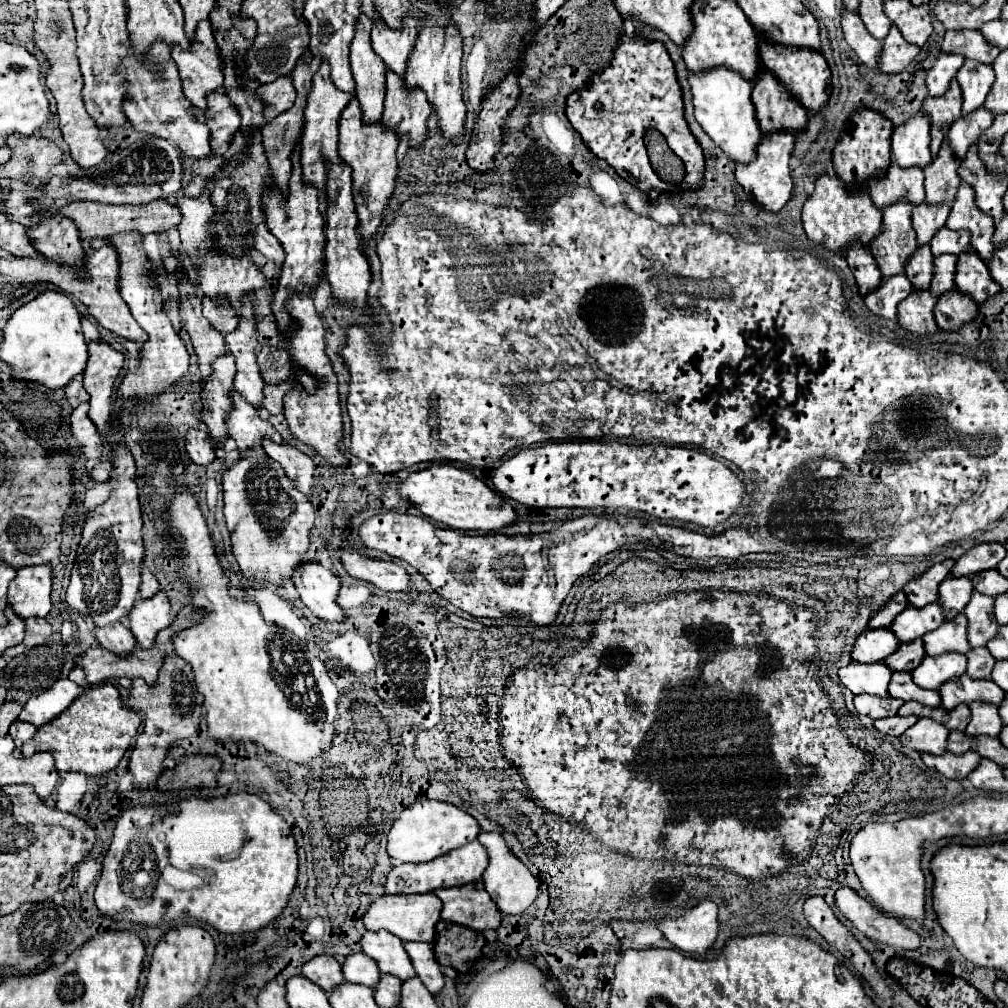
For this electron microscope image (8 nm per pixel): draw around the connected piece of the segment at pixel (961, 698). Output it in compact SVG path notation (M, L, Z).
M967 675L949 679L939 687L941 705L945 709L953 709L957 703L973 703L973 701L987 701L999 705L1005 697L1005 691L997 687L989 679L971 679Z

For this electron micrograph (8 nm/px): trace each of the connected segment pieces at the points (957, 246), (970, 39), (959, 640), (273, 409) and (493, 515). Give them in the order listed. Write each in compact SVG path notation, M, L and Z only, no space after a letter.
M941 227L941 231L937 231L937 235L933 235L931 239L931 251L933 255L943 255L943 253L955 253L961 255L969 249L969 231L951 231L947 227Z
M959 29L947 31L943 37L941 51L953 51L957 55L965 55L967 59L993 63L999 55L999 47L989 45L979 29Z
M959 613L953 619L945 619L935 631L923 635L925 653L927 655L941 655L945 651L967 653L971 647L969 641L965 639L965 631L967 631L967 619L963 613Z
M285 381L285 383L279 383L279 385L265 385L265 389L263 389L265 397L261 401L261 407L267 409L271 415L283 413L283 395L291 389L293 389L291 381Z
M431 465L427 469L409 473L409 477L397 485L397 491L401 499L413 503L429 519L459 531L493 533L509 527L517 517L513 507L503 501L499 493L491 491L471 471L459 469L455 465Z

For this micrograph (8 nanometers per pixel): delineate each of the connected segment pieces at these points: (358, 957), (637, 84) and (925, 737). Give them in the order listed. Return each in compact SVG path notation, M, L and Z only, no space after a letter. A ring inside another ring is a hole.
M363 953L347 955L341 965L341 971L345 981L367 985L367 987L373 987L373 983L377 983L377 979L381 977L377 963L373 963L373 959L365 957Z
M621 35L617 47L613 49L613 59L603 71L593 73L589 87L577 89L567 97L565 113L573 125L573 129L581 135L587 147L599 157L605 159L623 179L645 191L651 201L659 197L663 189L667 189L657 173L651 169L643 133L649 127L655 127L663 133L669 147L685 165L683 189L695 189L701 185L703 171L703 151L697 139L693 139L685 119L683 119L683 99L681 87L675 77L673 61L663 43L643 39L643 37L627 37ZM595 101L599 101L601 109L595 109Z
M921 717L913 727L909 727L909 731L905 731L905 735L901 735L901 743L909 749L915 749L919 753L933 753L933 755L941 755L945 751L947 745L947 737L949 731L945 725L935 723L933 719Z

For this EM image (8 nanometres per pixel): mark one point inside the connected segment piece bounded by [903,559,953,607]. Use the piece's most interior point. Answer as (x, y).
(922, 590)

